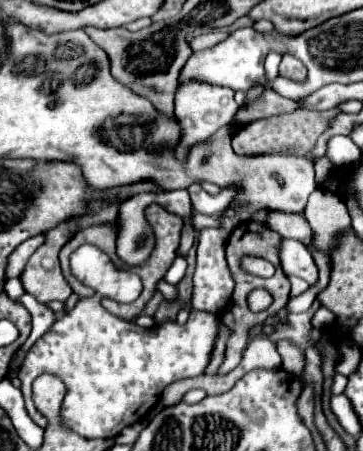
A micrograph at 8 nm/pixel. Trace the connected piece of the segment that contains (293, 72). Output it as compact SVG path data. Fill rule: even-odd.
M283 55L279 65L279 75L295 79L295 81L303 81L307 77L307 67L303 67L299 59L293 59L293 55Z

